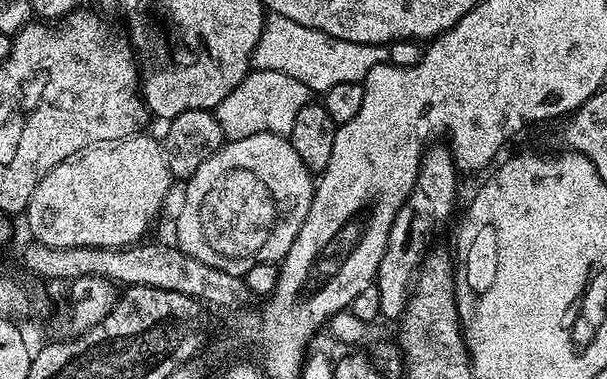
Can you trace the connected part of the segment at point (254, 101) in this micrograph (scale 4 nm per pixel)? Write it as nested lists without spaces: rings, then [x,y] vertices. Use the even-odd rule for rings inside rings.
[[[253,70],[214,109],[224,137],[240,140],[252,134],[290,135],[294,119],[303,105],[310,103],[311,92],[303,83],[281,71]]]

